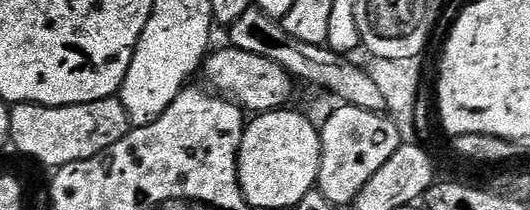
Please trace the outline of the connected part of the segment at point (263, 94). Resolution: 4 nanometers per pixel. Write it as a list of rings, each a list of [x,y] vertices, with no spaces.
[[[234,47],[226,48],[219,50],[216,48],[201,66],[201,77],[208,81],[206,84],[218,96],[235,102],[240,109],[251,115],[268,113],[292,104],[291,96],[295,93],[297,81],[285,71],[285,67],[281,67],[281,63],[273,63],[273,59],[253,55],[253,51],[241,51]]]

